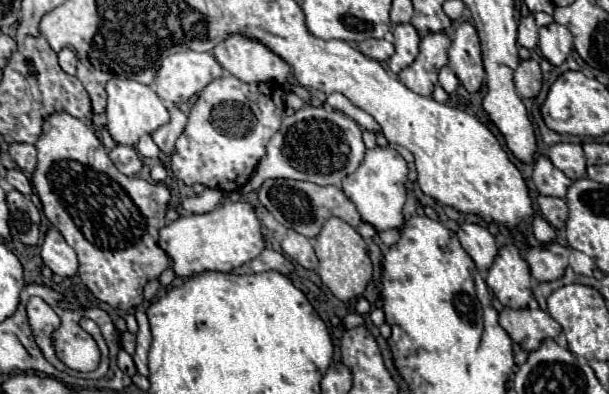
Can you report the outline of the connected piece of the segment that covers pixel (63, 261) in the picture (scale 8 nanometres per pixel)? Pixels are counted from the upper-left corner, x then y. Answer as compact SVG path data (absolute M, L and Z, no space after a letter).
M48 229L44 243L42 243L42 259L56 275L72 277L78 271L78 261L74 249L64 241L58 229Z

